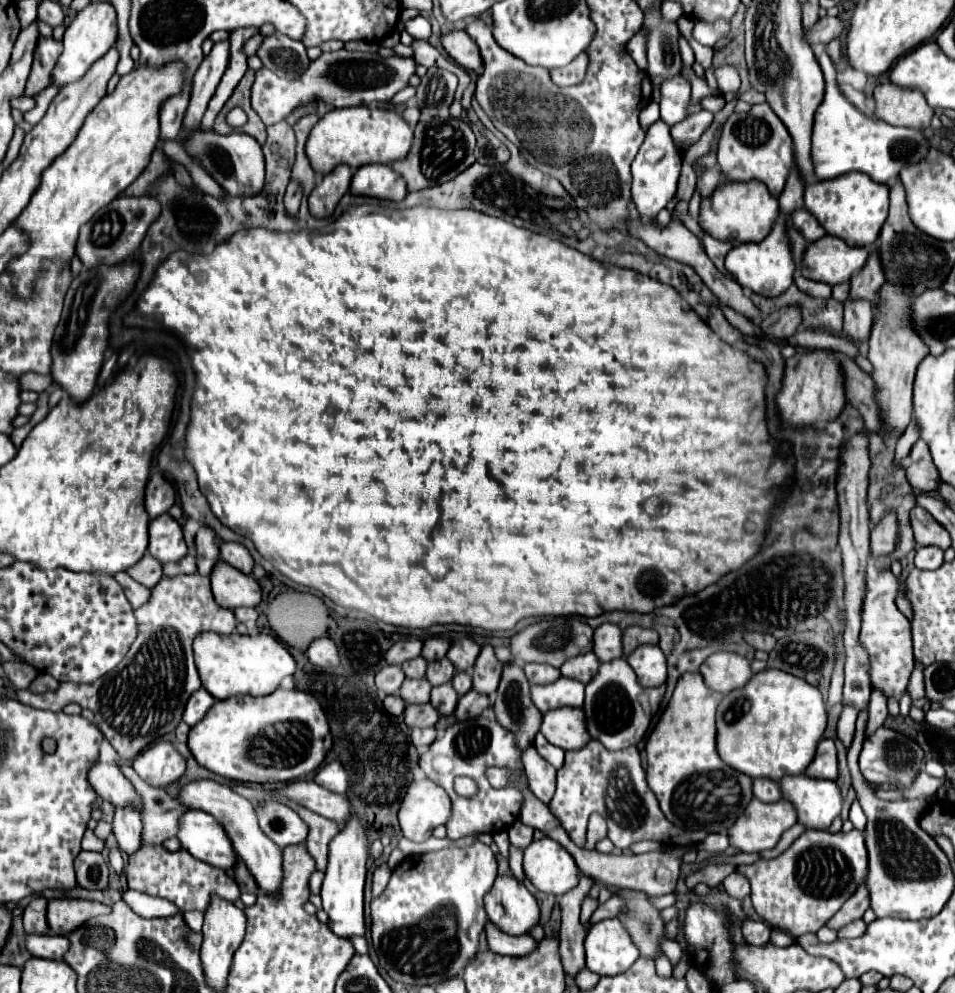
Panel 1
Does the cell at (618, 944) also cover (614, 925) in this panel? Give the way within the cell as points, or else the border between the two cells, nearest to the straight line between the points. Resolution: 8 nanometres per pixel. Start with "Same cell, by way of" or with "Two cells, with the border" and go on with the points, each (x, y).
Same cell, by way of (613, 935)

